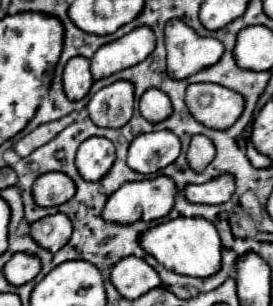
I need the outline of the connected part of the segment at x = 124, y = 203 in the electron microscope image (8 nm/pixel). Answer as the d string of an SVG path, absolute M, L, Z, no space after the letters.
M159 175L159 177L147 179L147 181L125 183L125 185L121 185L119 191L115 191L109 197L109 201L107 201L105 209L103 209L103 217L107 221L121 223L121 225L127 225L127 223L133 223L133 221L139 221L139 219L143 219L143 221L161 219L173 209L175 195L177 195L177 187L171 181L171 177L167 177L167 175Z

